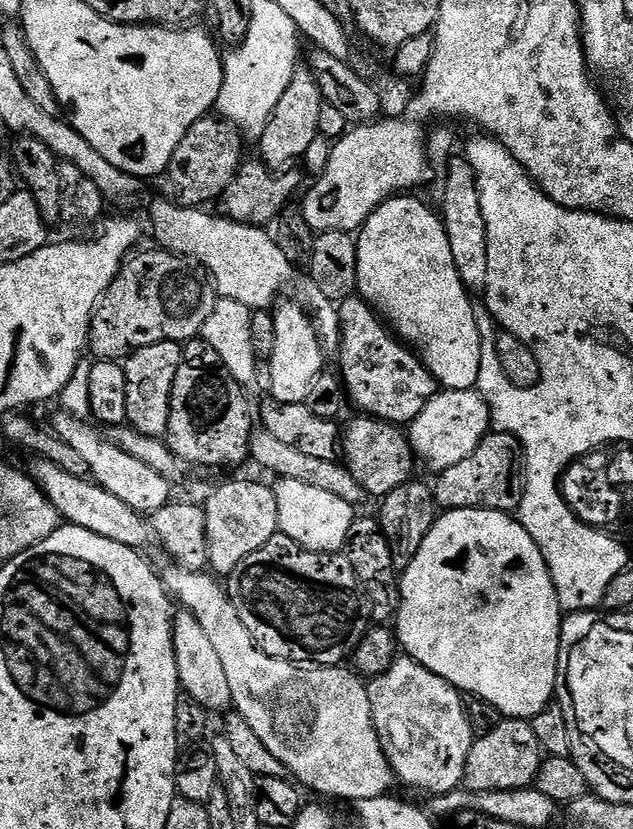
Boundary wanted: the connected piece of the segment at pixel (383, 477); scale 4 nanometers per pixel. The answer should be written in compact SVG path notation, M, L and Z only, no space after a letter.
M367 414L357 415L357 420L352 420L342 432L342 460L350 470L350 474L354 474L354 478L358 478L358 486L362 486L368 491L369 497L387 498L396 488L409 483L412 472L412 464L414 465L414 453L412 444L408 441L408 433L403 427L395 424L389 424L386 420L378 420Z

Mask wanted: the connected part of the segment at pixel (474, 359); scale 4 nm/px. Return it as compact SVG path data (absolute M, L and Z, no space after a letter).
M412 194L393 196L372 211L364 227L359 229L356 236L356 286L359 295L391 325L395 335L415 349L428 368L428 373L434 377L441 389L473 390L478 382L482 355L478 326L475 325L474 300L468 297L468 292L464 289L464 280L460 277L462 268L454 262L443 219L414 197Z

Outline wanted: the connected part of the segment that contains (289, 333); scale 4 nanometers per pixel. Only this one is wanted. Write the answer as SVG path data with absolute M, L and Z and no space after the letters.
M281 303L274 312L276 318L274 354L267 365L268 380L272 383L270 396L278 402L303 404L312 392L312 383L321 379L323 372L320 371L324 368L326 353L324 347L320 345L316 325L312 323L311 315L299 303L298 305L283 304Z

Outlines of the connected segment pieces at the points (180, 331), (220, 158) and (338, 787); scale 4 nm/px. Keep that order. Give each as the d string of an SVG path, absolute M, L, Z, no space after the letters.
M137 251L120 265L120 273L92 318L88 342L93 357L120 362L139 348L167 340L187 342L203 333L206 318L214 314L218 299L211 279L201 275L197 265L189 259L173 252L155 251Z
M205 118L194 122L186 138L178 142L178 150L174 150L166 173L180 195L179 203L184 206L208 206L211 200L219 201L230 182L234 182L236 172L245 159L244 143L245 137L235 123L223 118Z
M168 566L164 576L162 572L162 584L164 580L169 594L189 612L188 616L193 621L201 624L215 653L222 658L223 669L230 682L231 707L239 716L246 718L250 730L262 738L262 746L266 746L266 750L270 750L270 754L274 754L289 773L293 772L291 775L305 789L313 788L324 796L337 796L349 802L389 795L393 791L394 765L389 762L376 729L369 685L364 685L365 681L355 671L336 668L340 666L291 664L257 648L250 630L246 630L234 602L228 597L227 587L215 579L219 580L207 571L188 572L179 566Z

